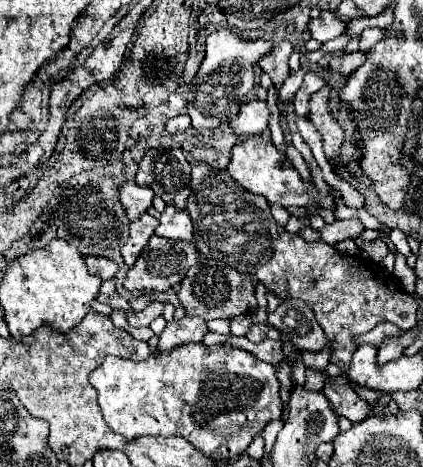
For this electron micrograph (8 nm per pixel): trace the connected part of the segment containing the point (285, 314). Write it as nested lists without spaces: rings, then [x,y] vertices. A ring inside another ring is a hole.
[[[284,299],[274,313],[268,313],[268,325],[280,331],[282,341],[294,343],[296,349],[320,351],[328,339],[314,319],[314,311],[300,299]]]

